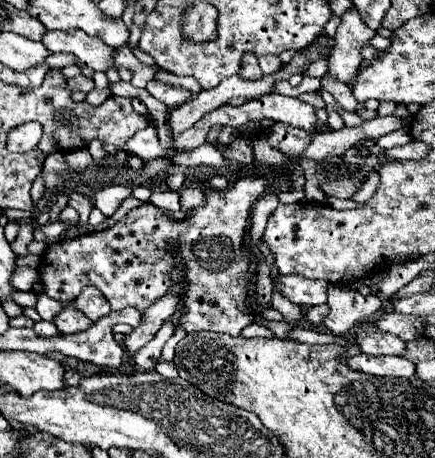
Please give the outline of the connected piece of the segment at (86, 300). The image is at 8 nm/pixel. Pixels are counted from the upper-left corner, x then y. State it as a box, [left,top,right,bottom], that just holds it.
[68,286,110,322]

